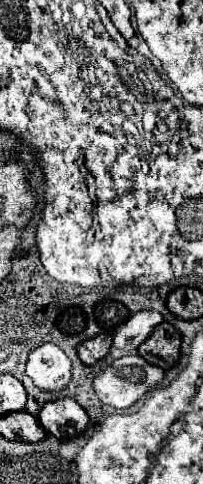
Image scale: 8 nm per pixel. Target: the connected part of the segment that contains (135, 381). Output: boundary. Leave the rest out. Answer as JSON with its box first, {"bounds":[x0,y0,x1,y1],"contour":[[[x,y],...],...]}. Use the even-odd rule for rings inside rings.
{"bounds":[93,355,163,409],"contour":[[[125,355],[95,373],[93,391],[105,405],[127,409],[163,377],[163,369],[149,365],[139,355]]]}

